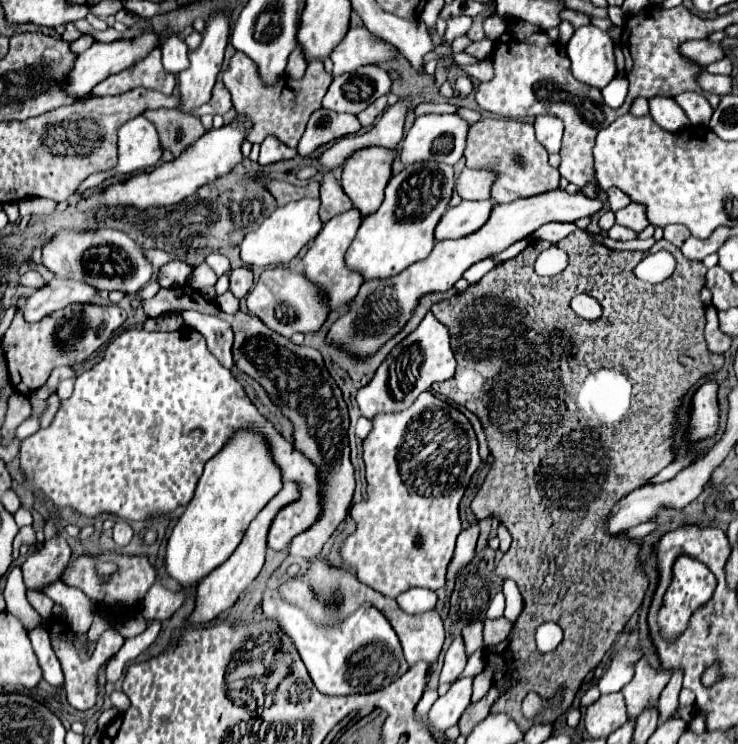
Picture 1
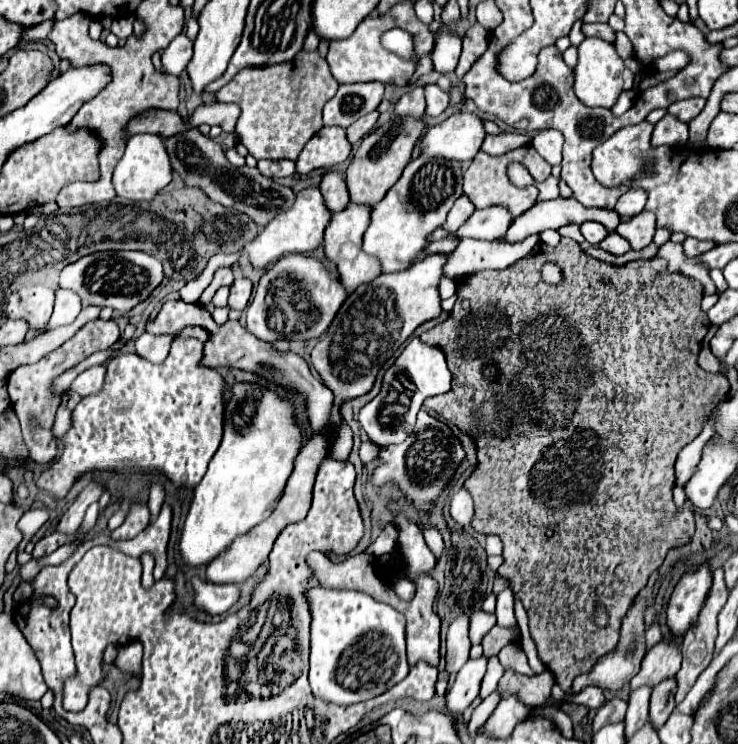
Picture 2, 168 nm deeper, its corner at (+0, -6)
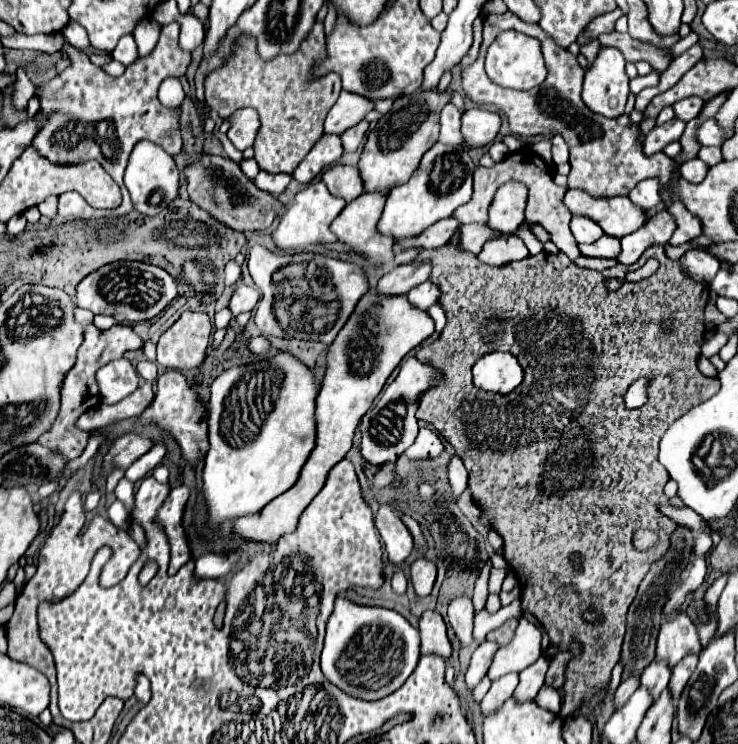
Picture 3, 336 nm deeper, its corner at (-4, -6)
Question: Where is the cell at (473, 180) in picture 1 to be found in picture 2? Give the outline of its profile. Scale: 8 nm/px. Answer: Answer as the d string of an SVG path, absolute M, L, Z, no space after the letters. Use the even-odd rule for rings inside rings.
M461 196L461 198L455 202L455 206L451 208L451 212L449 212L449 216L447 216L447 220L445 220L445 224L443 224L441 228L447 230L447 232L455 232L457 228L461 228L461 226L465 224L465 220L467 220L471 214L473 214L473 204L469 202L467 196Z

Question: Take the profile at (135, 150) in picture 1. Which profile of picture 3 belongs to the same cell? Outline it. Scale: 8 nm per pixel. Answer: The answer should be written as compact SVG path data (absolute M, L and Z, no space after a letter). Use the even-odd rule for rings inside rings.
M141 140L141 142L135 144L135 148L131 152L131 158L129 158L129 164L127 164L127 170L125 170L125 186L127 186L129 194L131 194L133 208L139 210L141 214L155 216L177 198L177 192L179 192L179 170L177 170L177 164L161 146L149 142L149 140ZM155 192L163 194L159 204L151 204L151 196Z

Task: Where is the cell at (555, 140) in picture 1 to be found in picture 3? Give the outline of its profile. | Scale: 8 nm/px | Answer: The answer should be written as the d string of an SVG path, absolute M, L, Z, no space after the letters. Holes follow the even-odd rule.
M559 134L553 136L553 162L555 164L563 164L569 160L569 150L567 150L567 144Z

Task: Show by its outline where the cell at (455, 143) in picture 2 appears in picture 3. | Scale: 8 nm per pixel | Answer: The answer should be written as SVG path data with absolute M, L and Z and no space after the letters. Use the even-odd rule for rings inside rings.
M471 108L465 110L461 116L461 134L463 134L463 148L473 150L487 146L495 140L501 126L501 118L497 112L489 112L485 108Z

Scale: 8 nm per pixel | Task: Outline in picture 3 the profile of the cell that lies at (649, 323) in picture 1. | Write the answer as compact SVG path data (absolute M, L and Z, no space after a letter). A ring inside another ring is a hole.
M451 240L439 248L439 250L423 250L419 256L419 260L431 260L433 264L433 270L431 270L431 280L441 288L441 298L439 302L443 304L445 312L447 312L447 326L443 328L443 332L439 334L437 340L433 340L431 344L427 346L419 346L415 356L421 360L421 362L429 362L433 366L437 366L439 370L443 370L443 380L435 386L435 388L429 388L421 400L419 400L419 410L417 410L417 418L423 420L423 422L429 422L435 430L441 432L443 438L447 438L455 450L457 450L457 456L463 460L467 472L469 472L469 490L471 490L471 498L479 504L481 508L481 524L487 528L487 530L495 530L503 540L505 540L505 546L503 546L503 556L509 564L509 568L515 572L517 580L519 580L519 586L521 586L521 614L533 622L535 626L541 628L543 632L543 656L545 658L553 658L555 654L559 652L565 652L571 644L571 640L581 640L583 644L583 652L581 656L577 658L571 658L567 662L567 668L565 668L565 682L562 687L563 700L560 710L560 716L567 718L573 716L584 701L589 701L599 690L605 690L607 684L609 684L609 678L611 678L611 670L613 666L617 664L619 660L619 650L621 650L621 642L623 642L623 634L625 634L625 614L627 614L627 608L629 604L633 602L635 594L637 594L637 588L641 584L641 580L645 578L645 574L649 572L651 564L657 562L671 546L671 534L679 528L679 524L675 524L671 518L667 518L665 514L661 514L659 506L661 504L671 504L671 506L677 506L677 508L683 508L684 503L682 500L675 496L667 500L665 494L663 494L663 486L669 482L669 472L665 470L665 466L661 466L661 462L657 460L657 454L659 454L659 442L661 442L661 436L669 430L669 426L681 418L687 410L691 410L693 406L709 400L713 394L717 394L721 382L719 378L709 378L709 376L703 376L697 368L697 358L701 354L701 346L705 342L705 332L707 332L707 324L705 324L705 318L703 318L703 308L709 300L709 286L705 286L703 282L695 282L691 278L685 278L685 274L679 270L679 264L671 258L665 256L665 250L663 246L651 246L635 264L631 266L625 266L625 264L617 264L617 268L609 268L605 272L597 272L597 270L589 270L589 268L579 268L573 260L567 258L567 254L563 252L557 252L557 254L549 254L549 252L539 252L535 256L527 256L523 258L521 262L509 262L505 266L485 266L481 262L475 262L475 258L471 260L465 260L465 254L461 250L455 248L455 244L451 244ZM649 258L657 258L659 260L659 268L653 276L641 280L641 282L625 282L625 274L643 266L645 260ZM605 278L619 278L623 280L623 286L615 292L609 292L605 286L603 286L603 280ZM665 320L673 320L673 326L671 328L663 328L663 322ZM493 350L501 350L501 352L509 352L513 356L517 356L519 364L523 366L525 370L525 378L523 382L515 388L515 392L509 392L505 396L497 396L497 394L489 394L489 396L479 396L479 390L475 386L471 386L471 368L473 364L493 352ZM641 376L649 376L649 386L647 386L647 402L641 406L641 408L635 408L635 410L629 410L625 406L625 392L629 390L631 382L639 380ZM641 528L647 528L647 530L653 530L659 534L659 542L649 548L647 552L639 552L635 546L633 546L633 534ZM573 556L579 556L581 558L581 568L573 568ZM585 610L591 610L591 612L597 612L601 614L601 622L587 622L583 618Z

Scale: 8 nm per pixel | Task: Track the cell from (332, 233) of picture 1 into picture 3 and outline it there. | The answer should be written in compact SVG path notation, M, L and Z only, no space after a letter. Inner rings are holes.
M365 192L365 194L361 194L361 198L355 198L353 202L349 202L331 224L331 232L339 238L339 242L345 242L345 246L349 246L351 250L361 254L375 268L379 268L383 264L389 264L395 258L393 238L381 236L377 232L377 220L381 218L381 212L383 212L383 206L385 206L385 196L387 196L385 192Z

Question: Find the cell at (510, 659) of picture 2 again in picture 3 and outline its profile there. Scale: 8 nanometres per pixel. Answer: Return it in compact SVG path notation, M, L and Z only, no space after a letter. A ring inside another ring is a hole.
M539 658L535 664L531 664L529 668L519 672L519 686L517 686L515 694L513 694L517 704L529 702L529 700L533 700L537 696L537 692L543 686L543 678L545 678L547 668L549 668L549 660Z

